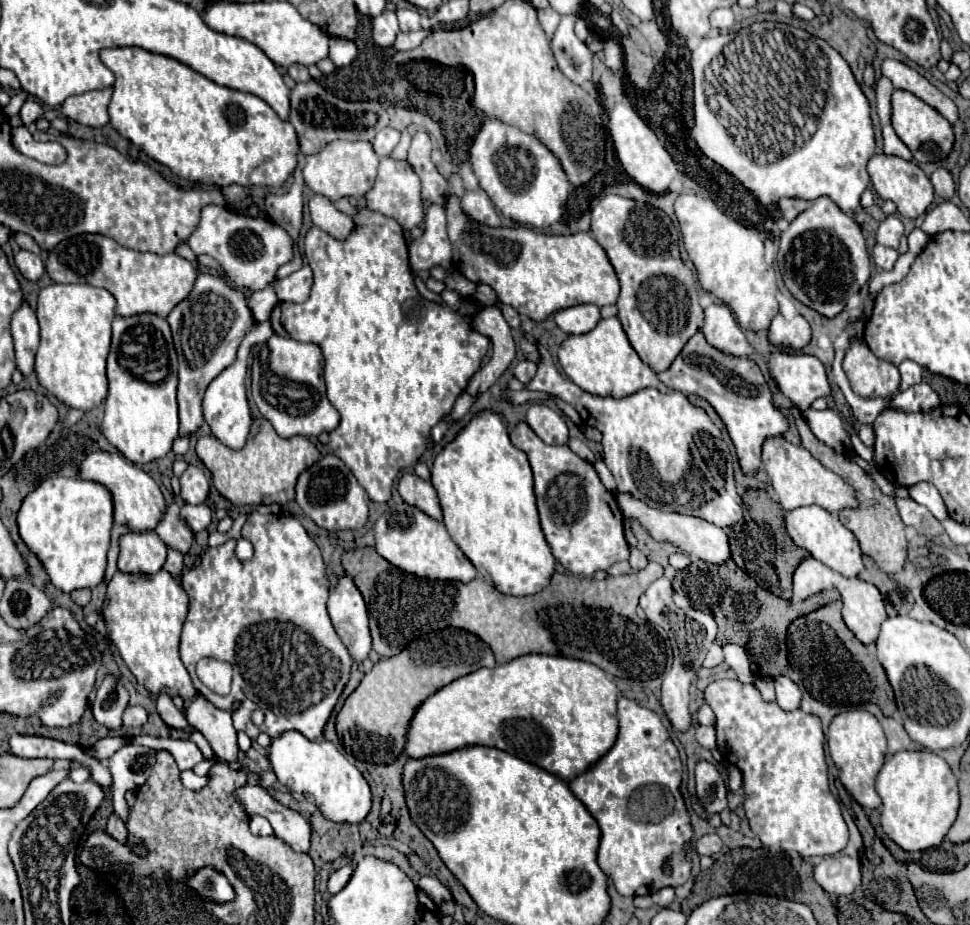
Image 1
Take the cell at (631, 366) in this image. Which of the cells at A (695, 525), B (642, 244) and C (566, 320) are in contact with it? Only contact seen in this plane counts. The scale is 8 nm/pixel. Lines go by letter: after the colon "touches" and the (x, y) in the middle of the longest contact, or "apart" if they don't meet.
A: apart
B: touches (633, 347)
C: touches (587, 331)

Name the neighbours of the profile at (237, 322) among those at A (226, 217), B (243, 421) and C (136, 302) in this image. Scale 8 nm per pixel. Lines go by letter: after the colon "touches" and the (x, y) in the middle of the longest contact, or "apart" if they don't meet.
A: touches (233, 285)
B: touches (222, 370)
C: touches (184, 298)

